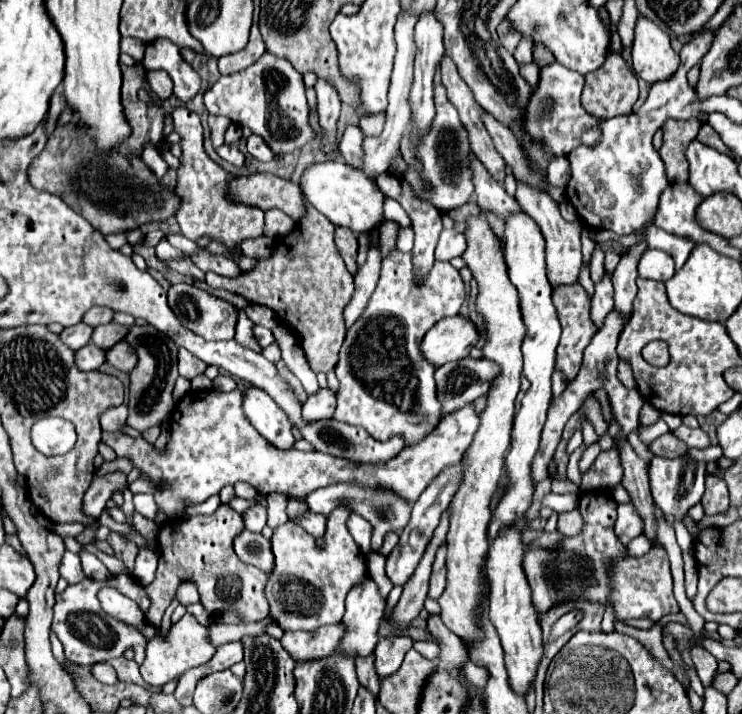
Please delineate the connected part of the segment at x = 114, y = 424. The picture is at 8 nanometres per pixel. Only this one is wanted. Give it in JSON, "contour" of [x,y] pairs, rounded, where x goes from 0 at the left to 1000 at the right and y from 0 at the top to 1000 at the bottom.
{"contour":[[[167,566],[159,571],[148,571],[148,577],[137,580],[137,588],[135,588],[137,602],[148,605],[148,608],[167,608],[170,583],[173,583],[173,574]]]}

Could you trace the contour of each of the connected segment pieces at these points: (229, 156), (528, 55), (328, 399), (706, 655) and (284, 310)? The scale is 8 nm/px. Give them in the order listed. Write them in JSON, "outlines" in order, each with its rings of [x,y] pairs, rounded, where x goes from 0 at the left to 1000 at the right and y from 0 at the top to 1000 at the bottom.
{"outlines":[[[[302,202],[302,204],[296,204],[294,210],[294,218],[296,221],[302,221],[305,227],[310,227],[310,230],[315,230],[315,232],[329,232],[329,216],[318,207],[318,204],[307,204],[307,202]]],[[[704,50],[701,62],[693,70],[693,81],[698,90],[717,87],[717,56],[714,56],[714,50]]],[[[431,543],[426,552],[415,555],[407,571],[410,588],[434,588],[434,585],[447,585],[450,580],[450,566],[453,566],[453,552],[447,543]]],[[[938,905],[933,910],[933,924],[935,924],[935,936],[941,938],[941,947],[943,947],[946,958],[957,961],[962,944],[968,941],[968,924],[954,910],[949,910],[943,905]]],[[[412,283],[412,291],[415,291],[415,297],[407,305],[407,311],[402,311],[396,325],[388,328],[383,336],[377,336],[369,345],[369,353],[364,361],[348,364],[342,378],[326,381],[321,389],[299,389],[288,381],[278,381],[278,398],[283,403],[302,403],[307,409],[315,409],[315,412],[332,417],[337,426],[353,426],[353,429],[367,431],[372,437],[375,448],[383,457],[391,454],[388,459],[394,459],[399,465],[399,471],[404,473],[404,485],[410,487],[418,515],[423,521],[442,521],[456,507],[456,490],[458,490],[464,468],[466,468],[461,437],[477,412],[477,387],[472,381],[466,381],[464,364],[450,345],[450,319],[453,317],[445,314],[445,308],[439,308],[439,303],[434,303],[429,294],[423,294],[415,283]]]]}

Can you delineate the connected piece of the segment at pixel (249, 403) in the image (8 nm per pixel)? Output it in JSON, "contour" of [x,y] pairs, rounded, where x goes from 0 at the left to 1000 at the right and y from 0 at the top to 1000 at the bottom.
{"contour":[[[337,541],[329,546],[326,574],[337,594],[372,627],[394,627],[396,611],[385,580],[375,571],[375,566],[350,543]]]}

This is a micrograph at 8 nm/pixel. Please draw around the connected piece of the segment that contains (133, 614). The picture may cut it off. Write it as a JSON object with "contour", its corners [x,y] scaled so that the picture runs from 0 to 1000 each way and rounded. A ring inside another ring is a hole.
{"contour":[[[140,824],[132,832],[132,840],[135,840],[140,857],[146,857],[156,868],[164,868],[164,871],[186,880],[194,888],[194,894],[202,896],[210,891],[213,882],[194,868],[194,857],[189,854],[189,849],[181,840],[170,838],[167,832],[156,829],[154,824]]]}

